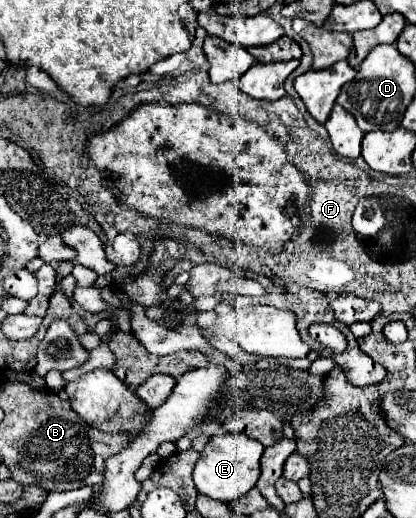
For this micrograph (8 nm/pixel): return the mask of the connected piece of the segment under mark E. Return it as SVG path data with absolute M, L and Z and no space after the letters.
M224 432L220 436L212 436L194 466L196 490L222 502L238 500L250 488L256 486L260 476L262 452L264 452L264 446L258 440L246 436L244 432Z

